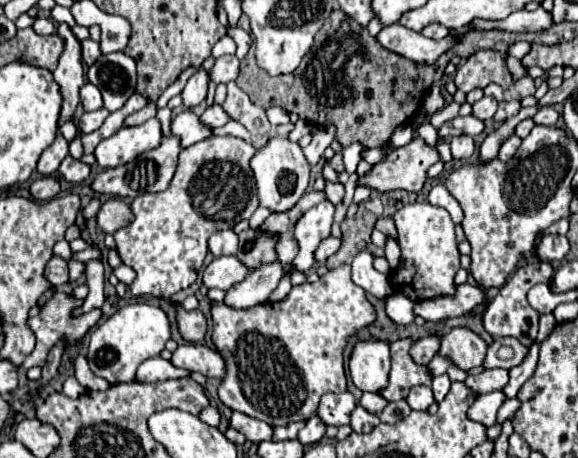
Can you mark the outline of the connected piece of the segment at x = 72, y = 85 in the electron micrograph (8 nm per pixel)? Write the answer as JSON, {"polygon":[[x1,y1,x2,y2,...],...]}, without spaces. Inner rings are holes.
{"polygon":[[59,24,57,34,65,40,65,50,59,58,59,66,53,72,55,82,59,84,59,92,63,96,63,108,59,116,59,126,73,120,75,108,79,104,79,88,85,84,85,74,81,66,81,46,79,40,73,36,67,24]]}

